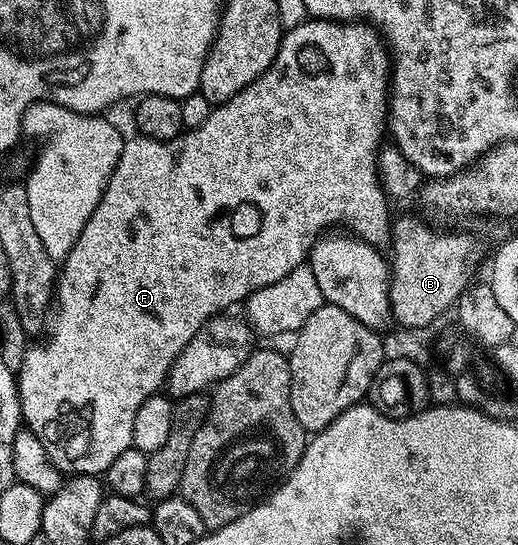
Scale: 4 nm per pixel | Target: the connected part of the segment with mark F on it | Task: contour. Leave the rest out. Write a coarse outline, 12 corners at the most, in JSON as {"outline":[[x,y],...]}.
{"outline":[[311,18],[128,137],[17,366],[99,476],[210,319],[376,248],[393,62]]}

